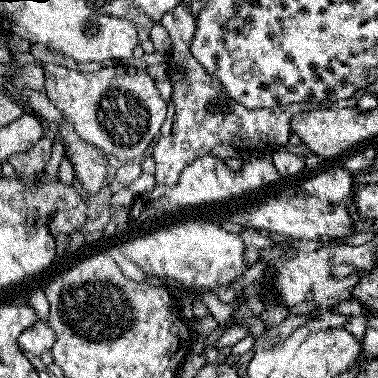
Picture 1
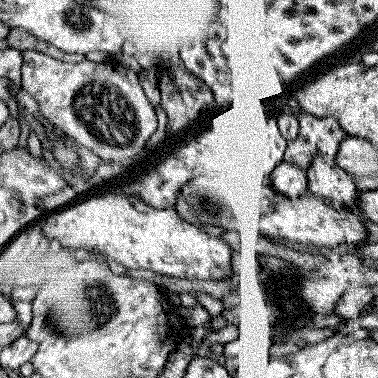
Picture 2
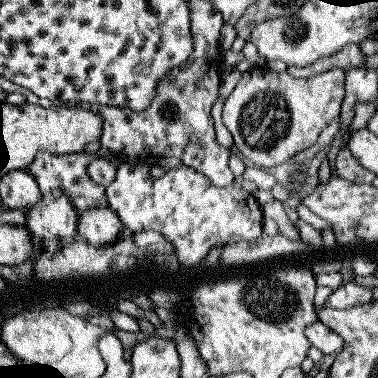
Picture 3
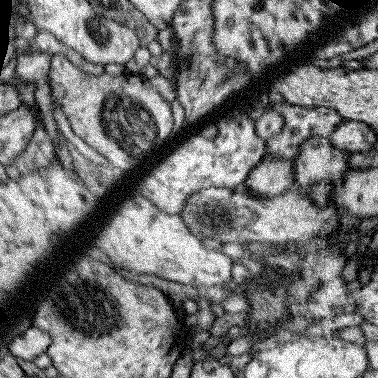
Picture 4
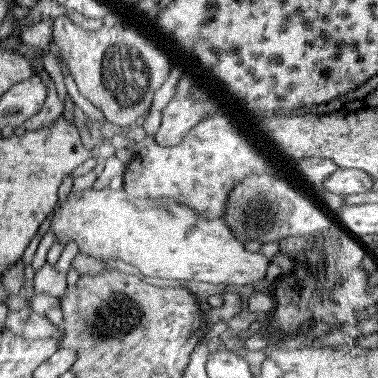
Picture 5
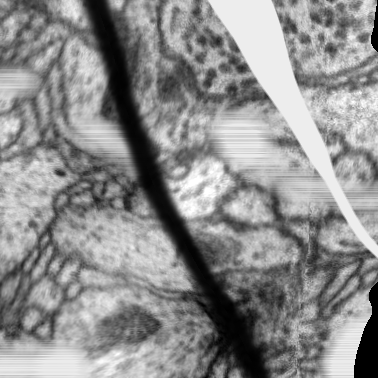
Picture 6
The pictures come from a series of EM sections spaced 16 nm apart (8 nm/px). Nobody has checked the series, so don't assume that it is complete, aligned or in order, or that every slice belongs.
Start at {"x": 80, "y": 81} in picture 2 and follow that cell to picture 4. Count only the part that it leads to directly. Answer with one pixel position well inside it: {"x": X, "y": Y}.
{"x": 124, "y": 120}

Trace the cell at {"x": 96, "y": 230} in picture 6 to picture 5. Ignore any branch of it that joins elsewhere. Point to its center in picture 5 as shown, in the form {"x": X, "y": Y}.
{"x": 158, "y": 238}

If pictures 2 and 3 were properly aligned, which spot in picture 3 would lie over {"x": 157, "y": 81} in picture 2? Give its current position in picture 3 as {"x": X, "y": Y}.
{"x": 220, "y": 76}

